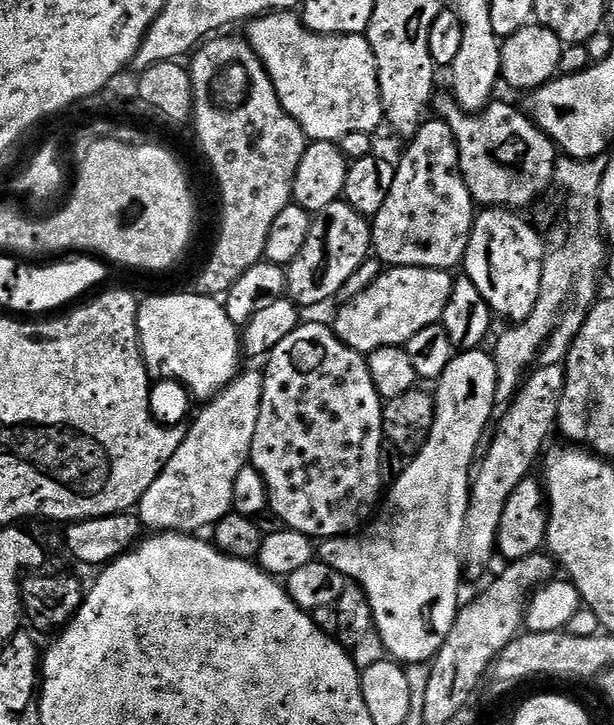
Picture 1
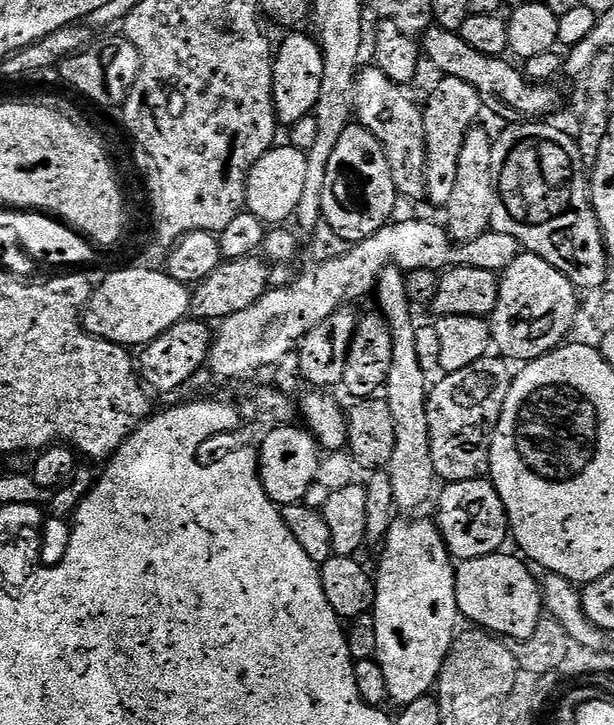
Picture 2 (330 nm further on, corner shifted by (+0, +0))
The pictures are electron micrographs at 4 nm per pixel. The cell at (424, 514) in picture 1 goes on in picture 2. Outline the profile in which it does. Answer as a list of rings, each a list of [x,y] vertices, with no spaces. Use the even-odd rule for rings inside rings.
[[[404,518],[393,519],[385,534],[380,548],[384,548],[380,552],[380,565],[374,568],[374,615],[378,634],[374,659],[382,666],[382,674],[386,676],[388,700],[396,703],[396,706],[414,702],[435,689],[444,659],[452,648],[454,633],[457,631],[456,620],[460,616],[460,607],[456,601],[456,564],[439,527],[431,519],[416,520],[413,524],[400,519]]]

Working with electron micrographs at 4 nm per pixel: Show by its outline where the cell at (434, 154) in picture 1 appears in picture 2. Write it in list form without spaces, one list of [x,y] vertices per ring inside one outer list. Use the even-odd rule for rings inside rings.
[[[440,76],[433,86],[428,101],[423,101],[424,133],[426,134],[426,150],[428,151],[428,169],[426,178],[427,203],[446,206],[450,202],[450,194],[454,194],[454,181],[458,179],[458,158],[462,154],[462,146],[466,134],[477,127],[480,112],[485,111],[484,100],[480,92],[470,82],[462,82],[462,78]]]

